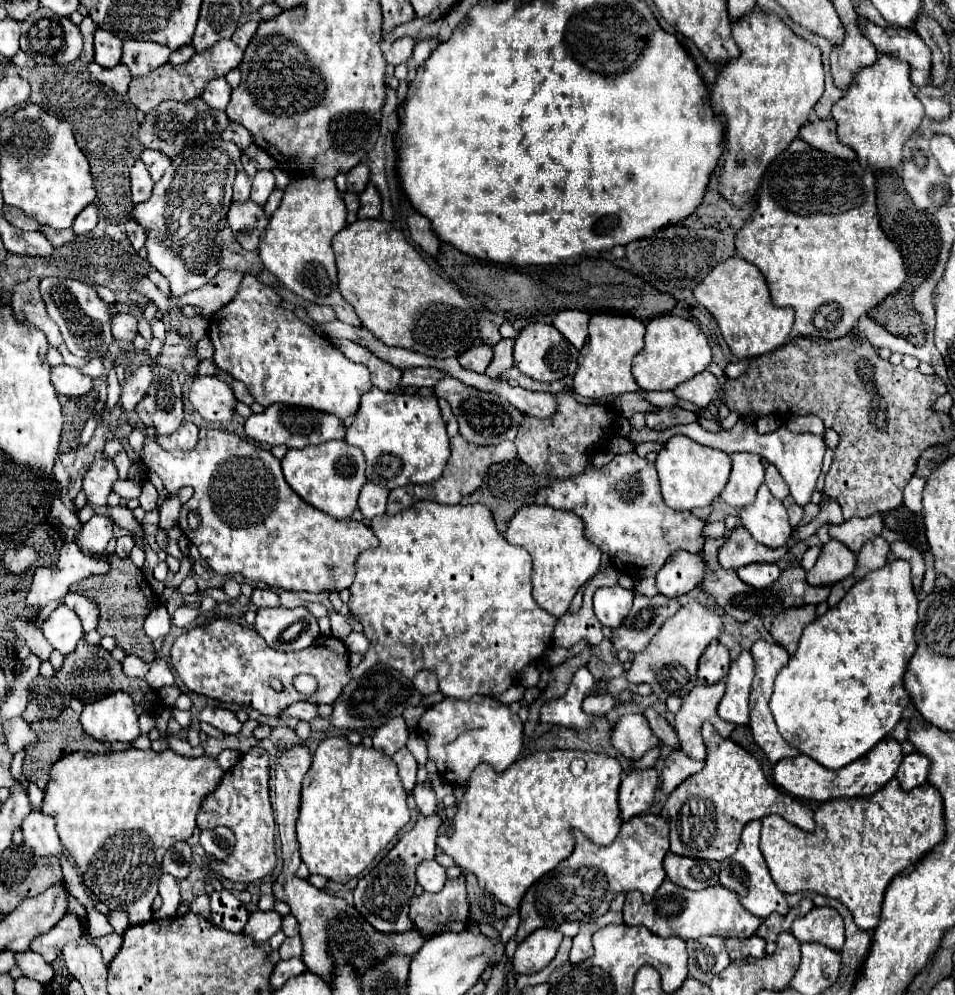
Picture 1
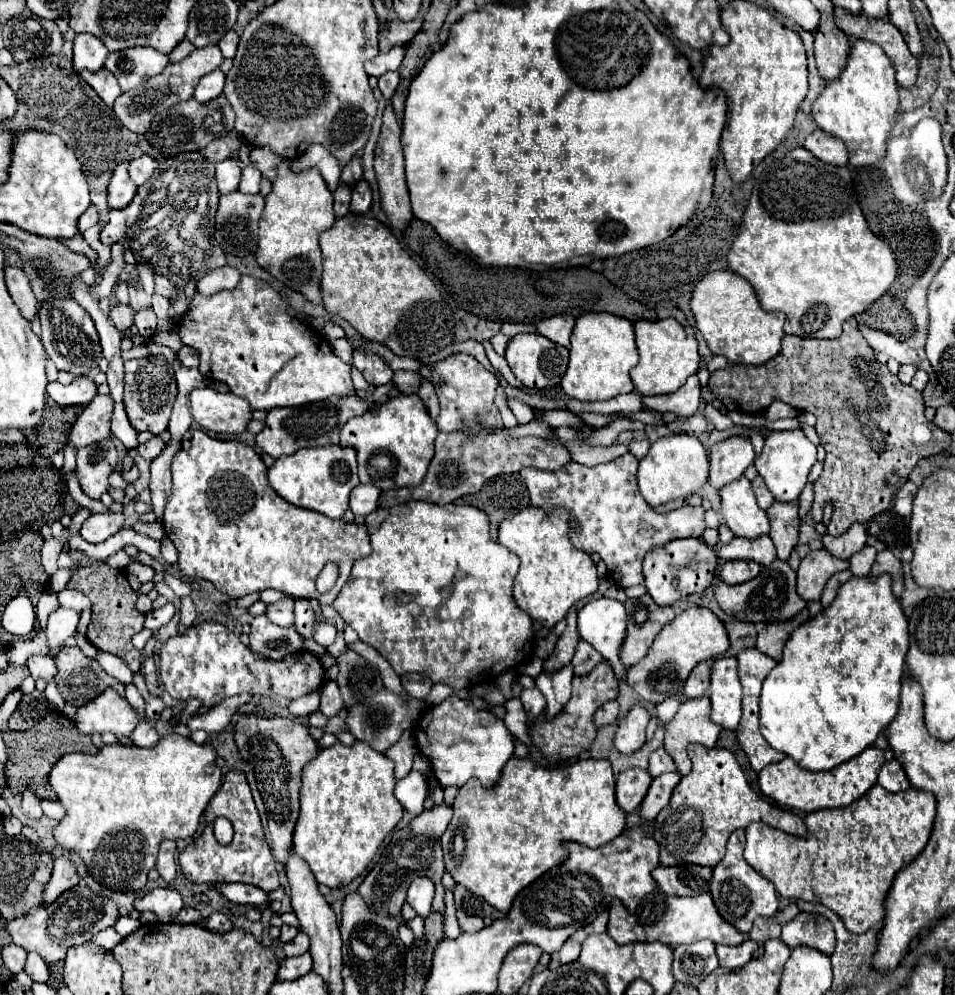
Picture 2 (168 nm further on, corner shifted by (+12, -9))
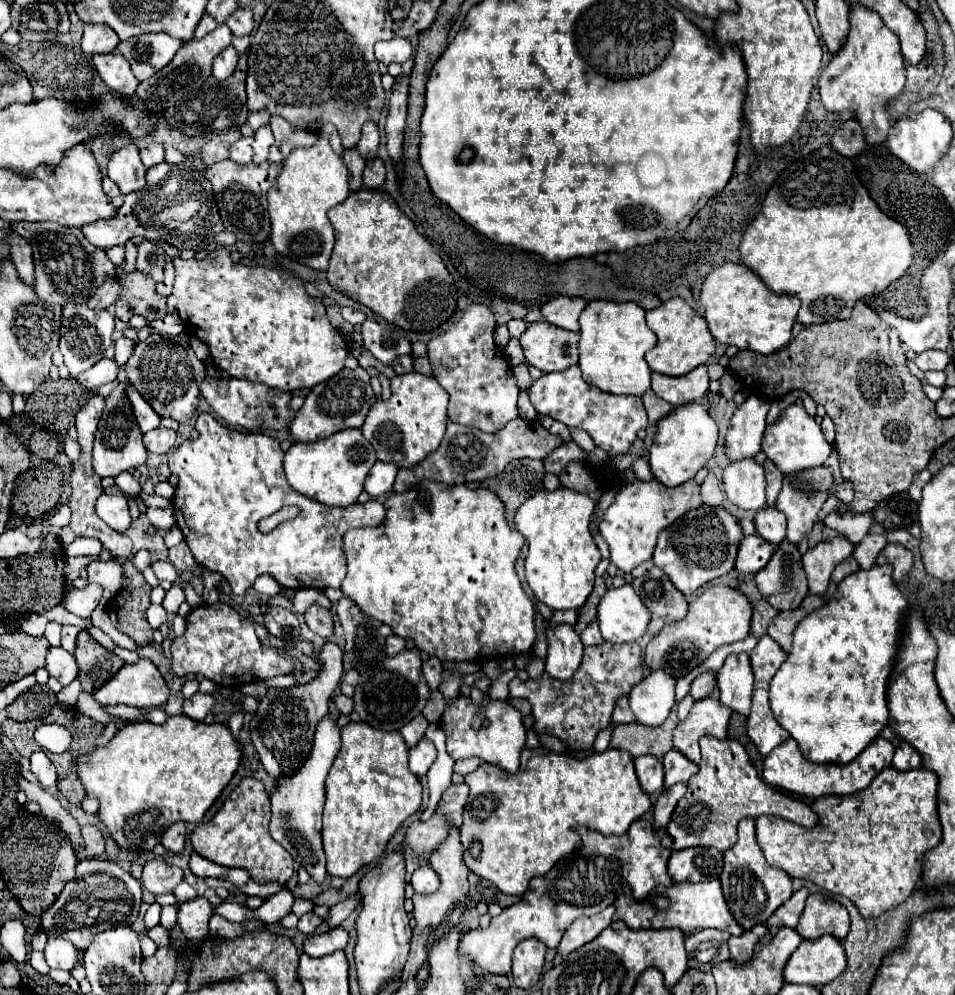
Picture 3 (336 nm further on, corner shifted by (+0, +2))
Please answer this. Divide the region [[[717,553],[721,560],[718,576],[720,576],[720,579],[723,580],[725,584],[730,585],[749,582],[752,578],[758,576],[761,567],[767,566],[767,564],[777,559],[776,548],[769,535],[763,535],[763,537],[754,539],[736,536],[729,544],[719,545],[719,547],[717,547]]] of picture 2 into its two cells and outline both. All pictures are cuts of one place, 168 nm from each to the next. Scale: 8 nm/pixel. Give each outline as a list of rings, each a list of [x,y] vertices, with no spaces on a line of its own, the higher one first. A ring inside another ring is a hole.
[[[769,535],[754,539],[736,536],[729,544],[717,547],[718,557],[721,562],[745,559],[767,566],[777,559],[777,552]]]
[[[736,559],[736,561],[721,562],[718,576],[725,584],[745,584],[745,582],[749,582],[752,578],[756,578],[760,570],[761,565],[756,562]]]

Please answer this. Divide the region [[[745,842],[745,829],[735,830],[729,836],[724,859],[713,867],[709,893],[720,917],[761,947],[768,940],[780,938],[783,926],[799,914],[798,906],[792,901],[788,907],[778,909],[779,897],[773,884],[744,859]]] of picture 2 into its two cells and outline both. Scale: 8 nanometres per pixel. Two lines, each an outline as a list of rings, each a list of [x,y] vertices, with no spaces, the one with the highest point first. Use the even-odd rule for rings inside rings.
[[[745,829],[735,830],[729,836],[724,859],[713,867],[709,893],[720,917],[725,918],[738,932],[747,936],[756,918],[777,914],[779,897],[773,884],[744,859],[745,842]]]
[[[792,901],[788,904],[788,907],[778,910],[777,914],[772,917],[756,918],[747,937],[761,947],[765,945],[768,940],[780,938],[783,926],[790,922],[794,916],[797,916],[796,914],[799,914],[798,906]]]

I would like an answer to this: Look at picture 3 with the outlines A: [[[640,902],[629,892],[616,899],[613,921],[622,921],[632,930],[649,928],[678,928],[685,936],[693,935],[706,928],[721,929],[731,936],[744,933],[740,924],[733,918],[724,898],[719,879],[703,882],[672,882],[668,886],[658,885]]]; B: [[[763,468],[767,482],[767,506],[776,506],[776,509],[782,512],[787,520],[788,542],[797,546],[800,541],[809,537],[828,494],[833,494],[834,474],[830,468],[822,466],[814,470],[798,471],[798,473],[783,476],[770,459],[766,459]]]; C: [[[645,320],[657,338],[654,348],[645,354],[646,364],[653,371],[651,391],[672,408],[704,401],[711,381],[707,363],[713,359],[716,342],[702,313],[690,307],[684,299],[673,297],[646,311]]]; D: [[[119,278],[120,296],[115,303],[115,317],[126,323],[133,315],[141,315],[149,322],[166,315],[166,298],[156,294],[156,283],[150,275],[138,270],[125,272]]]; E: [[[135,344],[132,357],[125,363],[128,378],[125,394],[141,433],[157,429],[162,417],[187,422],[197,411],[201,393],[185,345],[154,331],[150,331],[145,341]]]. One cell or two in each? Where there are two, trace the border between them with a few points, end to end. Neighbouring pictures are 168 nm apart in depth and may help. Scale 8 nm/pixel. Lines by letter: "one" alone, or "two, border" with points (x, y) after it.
A: one
B: two, border (783, 476), (779, 491), (775, 505)
C: two, border (706, 364), (698, 364), (692, 370), (680, 376), (653, 372)
D: one
E: two, border (128, 382), (139, 392), (160, 418)

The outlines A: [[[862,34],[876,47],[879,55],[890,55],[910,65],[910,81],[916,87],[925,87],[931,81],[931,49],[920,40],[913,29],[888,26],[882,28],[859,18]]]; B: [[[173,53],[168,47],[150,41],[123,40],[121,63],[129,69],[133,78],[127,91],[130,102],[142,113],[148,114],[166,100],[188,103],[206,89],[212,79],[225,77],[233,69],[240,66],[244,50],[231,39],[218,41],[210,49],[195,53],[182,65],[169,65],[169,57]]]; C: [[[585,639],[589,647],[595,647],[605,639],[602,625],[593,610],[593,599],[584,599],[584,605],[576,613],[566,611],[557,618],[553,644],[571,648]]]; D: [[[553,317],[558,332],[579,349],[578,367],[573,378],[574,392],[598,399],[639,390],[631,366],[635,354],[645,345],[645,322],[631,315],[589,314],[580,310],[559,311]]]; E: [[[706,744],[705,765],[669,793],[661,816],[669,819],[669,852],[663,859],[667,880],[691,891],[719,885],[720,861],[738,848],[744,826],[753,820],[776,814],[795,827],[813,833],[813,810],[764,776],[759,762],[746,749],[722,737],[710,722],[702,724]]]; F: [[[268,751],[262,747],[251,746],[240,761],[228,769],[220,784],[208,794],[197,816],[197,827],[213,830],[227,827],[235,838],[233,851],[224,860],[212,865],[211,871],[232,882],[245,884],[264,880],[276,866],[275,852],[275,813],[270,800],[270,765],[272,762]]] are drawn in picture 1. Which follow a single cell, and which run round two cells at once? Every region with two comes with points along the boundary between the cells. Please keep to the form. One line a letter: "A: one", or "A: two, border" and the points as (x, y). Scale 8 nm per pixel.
A: one
B: two, border (167, 62), (145, 74), (133, 77)
C: one
D: two, border (591, 314), (588, 319), (588, 336), (581, 350)
E: two, border (669, 852), (694, 858), (719, 861)
F: one

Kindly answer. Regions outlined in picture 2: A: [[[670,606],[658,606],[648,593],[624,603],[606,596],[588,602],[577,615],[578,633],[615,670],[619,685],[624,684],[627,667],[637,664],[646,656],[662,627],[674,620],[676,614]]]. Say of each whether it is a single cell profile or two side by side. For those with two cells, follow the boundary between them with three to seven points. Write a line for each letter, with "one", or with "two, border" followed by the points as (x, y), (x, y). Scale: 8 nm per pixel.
A: two, border (624, 603), (627, 617), (626, 633), (620, 646), (619, 657), (626, 667)

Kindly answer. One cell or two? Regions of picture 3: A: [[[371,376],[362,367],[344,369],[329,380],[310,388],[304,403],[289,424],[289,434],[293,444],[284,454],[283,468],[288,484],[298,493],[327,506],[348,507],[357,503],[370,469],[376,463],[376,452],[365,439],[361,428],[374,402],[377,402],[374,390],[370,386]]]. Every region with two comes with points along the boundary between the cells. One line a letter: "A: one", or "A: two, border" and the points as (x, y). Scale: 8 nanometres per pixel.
A: two, border (360, 428), (343, 428), (324, 438), (311, 442), (293, 442)

